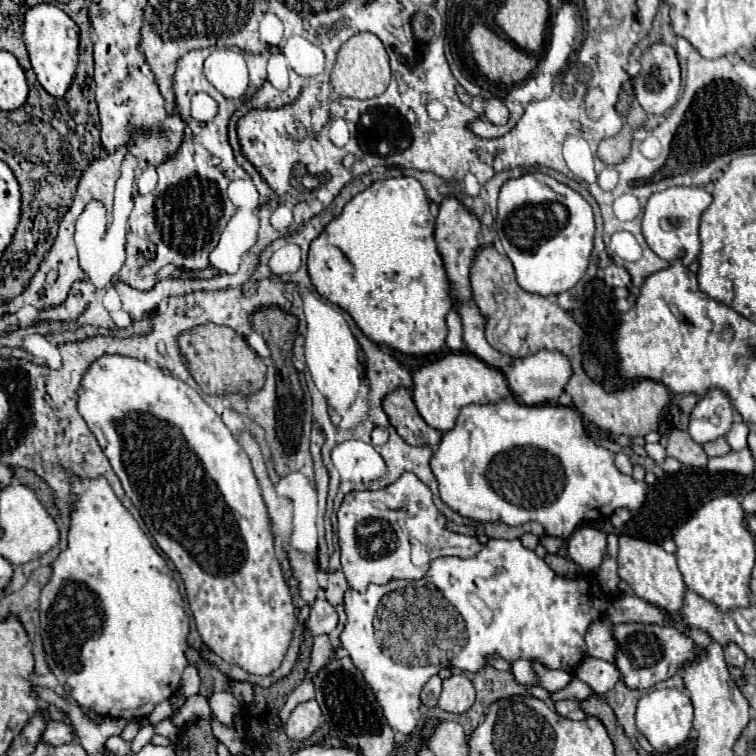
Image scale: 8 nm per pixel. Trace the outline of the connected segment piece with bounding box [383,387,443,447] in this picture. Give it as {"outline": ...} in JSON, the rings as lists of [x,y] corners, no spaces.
{"outline":[[[397,387],[395,391],[387,393],[383,399],[383,411],[389,417],[389,423],[397,429],[397,433],[409,445],[435,445],[441,439],[441,431],[427,425],[425,435],[425,421],[413,405],[411,391],[405,387]]]}

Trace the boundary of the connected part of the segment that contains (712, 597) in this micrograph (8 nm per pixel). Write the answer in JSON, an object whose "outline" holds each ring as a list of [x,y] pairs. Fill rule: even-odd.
{"outline":[[[723,495],[705,503],[675,533],[677,563],[685,585],[721,609],[749,605],[749,579],[755,567],[755,541],[745,527],[745,511],[735,495]]]}

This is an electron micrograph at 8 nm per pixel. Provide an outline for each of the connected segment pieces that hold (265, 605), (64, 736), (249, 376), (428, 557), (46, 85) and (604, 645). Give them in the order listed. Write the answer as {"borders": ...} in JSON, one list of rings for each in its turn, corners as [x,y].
{"borders":[[[[103,355],[103,357],[95,359],[89,365],[89,369],[85,371],[85,375],[81,379],[81,385],[77,389],[77,409],[79,409],[81,417],[85,419],[87,427],[91,429],[91,433],[97,437],[105,457],[109,459],[113,471],[117,473],[119,481],[121,481],[121,485],[125,489],[127,497],[139,509],[139,513],[141,513],[149,533],[153,535],[153,539],[157,541],[161,551],[175,563],[177,571],[181,573],[181,579],[183,579],[185,591],[187,591],[189,609],[191,609],[191,613],[195,617],[197,631],[199,631],[201,639],[223,661],[239,665],[247,673],[255,673],[255,675],[269,675],[269,673],[273,673],[273,669],[277,669],[281,665],[281,661],[283,661],[283,657],[287,653],[287,647],[289,647],[289,641],[291,641],[291,633],[293,633],[293,627],[295,627],[295,607],[291,605],[291,591],[289,591],[289,585],[287,585],[287,581],[283,577],[279,559],[275,555],[271,523],[269,523],[265,501],[263,501],[261,491],[259,491],[259,483],[255,479],[255,473],[251,471],[251,463],[249,463],[245,451],[241,449],[241,445],[237,443],[233,433],[225,427],[221,417],[201,399],[201,395],[195,389],[191,389],[187,383],[183,383],[177,377],[165,375],[157,365],[151,365],[151,363],[143,361],[143,359],[127,357],[127,355]]],[[[51,721],[47,725],[47,729],[43,731],[41,735],[41,741],[43,743],[49,743],[49,745],[65,745],[65,743],[71,743],[73,741],[73,727],[61,723],[61,721]]],[[[205,323],[197,325],[189,331],[183,331],[177,337],[177,345],[181,355],[187,361],[187,369],[191,377],[199,383],[199,387],[205,393],[217,393],[217,395],[229,395],[229,393],[247,393],[247,391],[257,391],[263,387],[265,379],[265,365],[259,359],[257,353],[247,345],[247,341],[231,331],[229,327],[221,327],[215,323]]],[[[403,473],[385,489],[347,493],[337,519],[341,565],[349,587],[355,591],[365,591],[369,583],[385,585],[393,579],[421,579],[433,559],[447,555],[465,559],[483,547],[477,537],[447,531],[445,515],[435,507],[431,489],[415,473]]],[[[51,3],[35,5],[25,13],[23,39],[27,45],[31,67],[37,75],[37,81],[41,83],[41,87],[53,97],[63,97],[65,91],[69,89],[69,85],[75,77],[75,69],[77,69],[79,29],[77,29],[75,21],[57,5],[51,5]]],[[[599,619],[591,623],[585,635],[585,643],[587,643],[587,653],[591,657],[615,663],[617,641],[613,637],[613,623],[609,619]]]]}

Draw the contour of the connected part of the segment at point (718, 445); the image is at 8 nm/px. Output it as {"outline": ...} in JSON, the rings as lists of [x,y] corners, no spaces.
{"outline":[[[719,439],[711,445],[707,445],[707,455],[709,457],[721,457],[721,455],[727,455],[727,453],[731,453],[731,447],[729,447],[727,439]]]}

